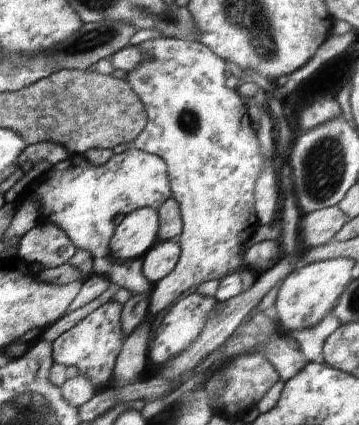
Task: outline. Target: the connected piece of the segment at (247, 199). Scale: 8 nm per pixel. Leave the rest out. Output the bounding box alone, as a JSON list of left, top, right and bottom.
[109,36,269,388]

